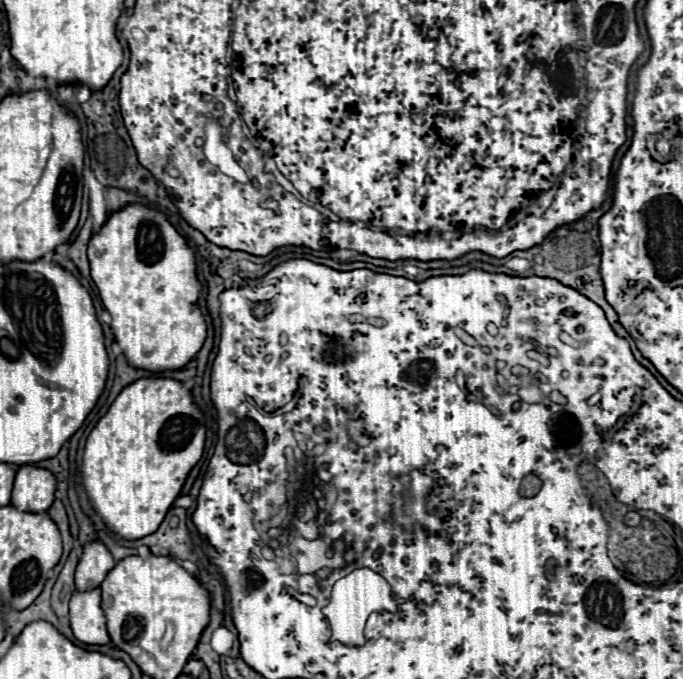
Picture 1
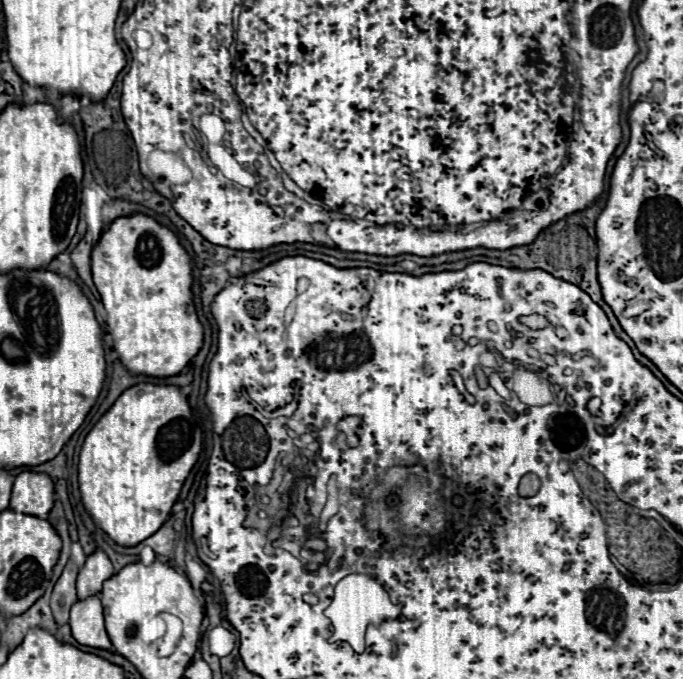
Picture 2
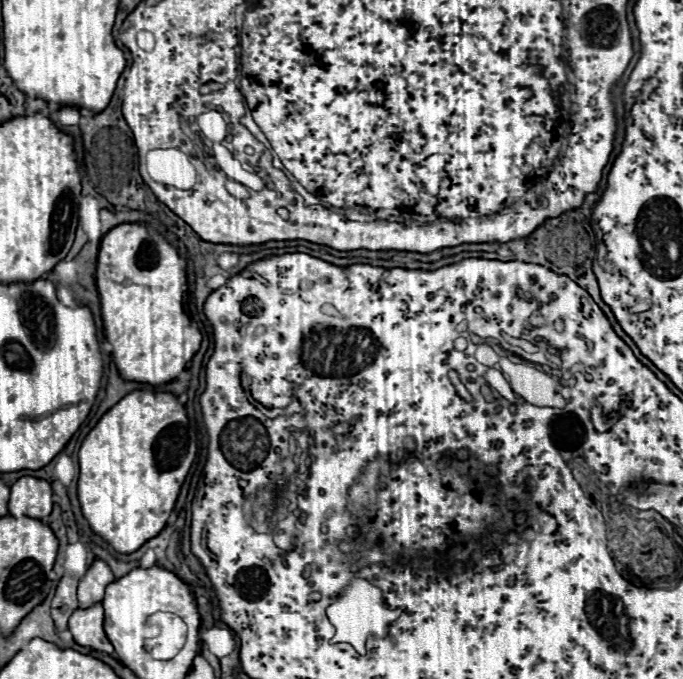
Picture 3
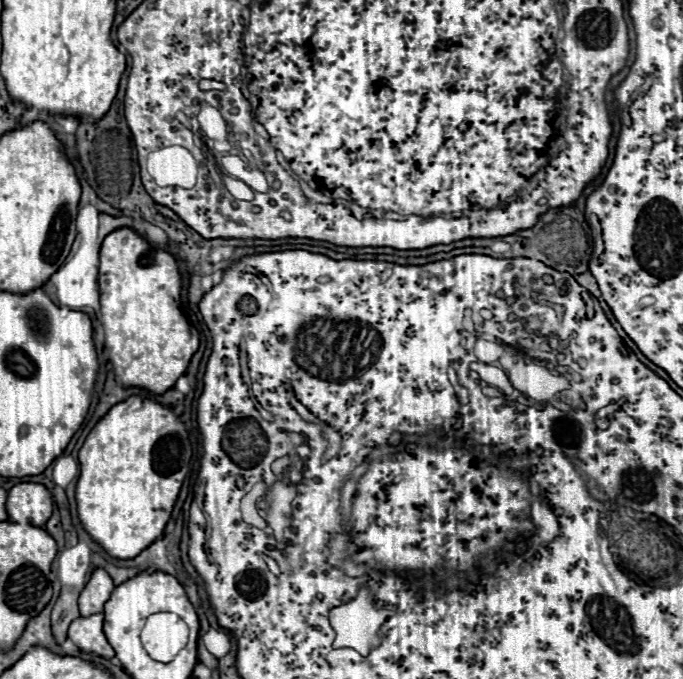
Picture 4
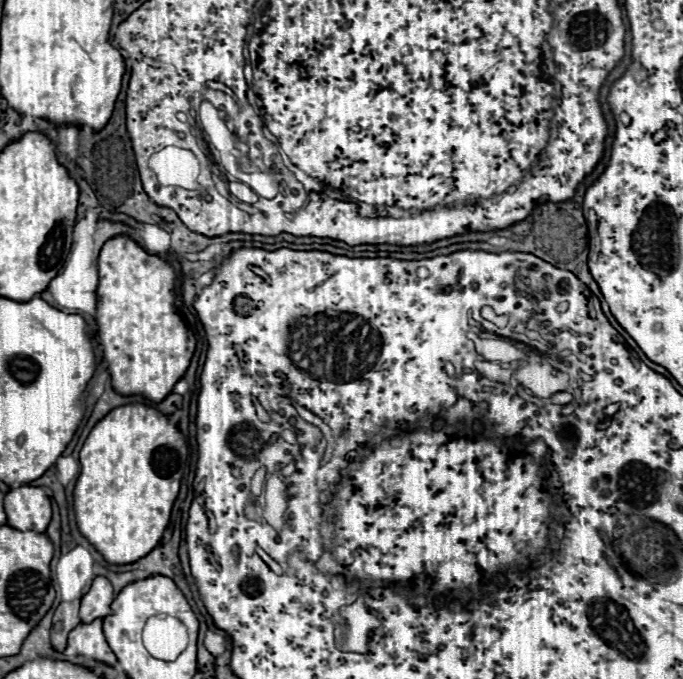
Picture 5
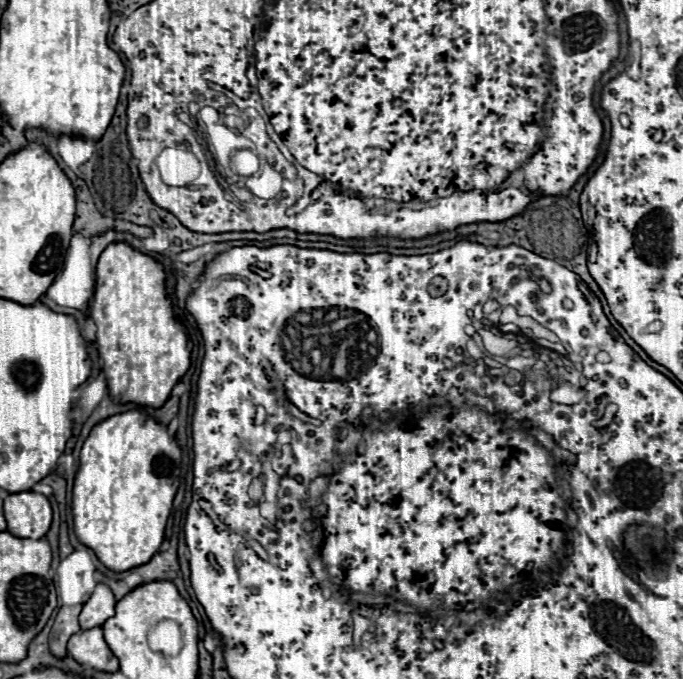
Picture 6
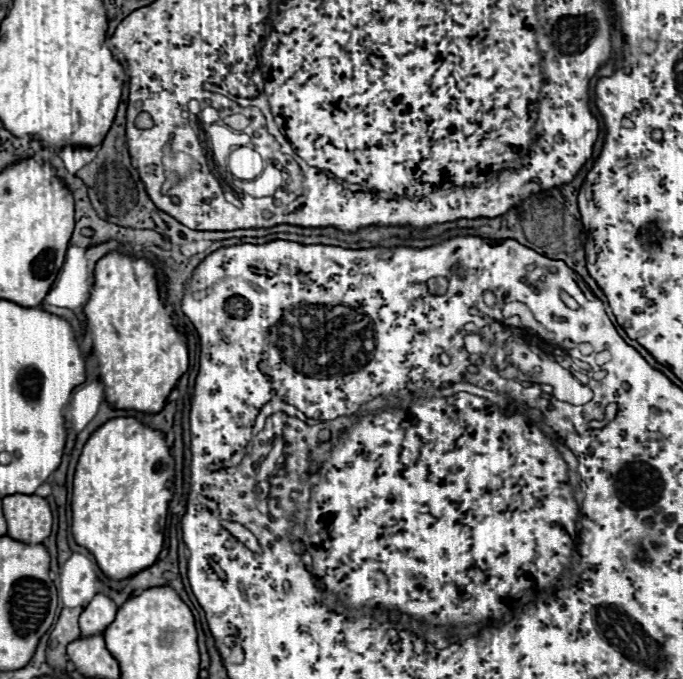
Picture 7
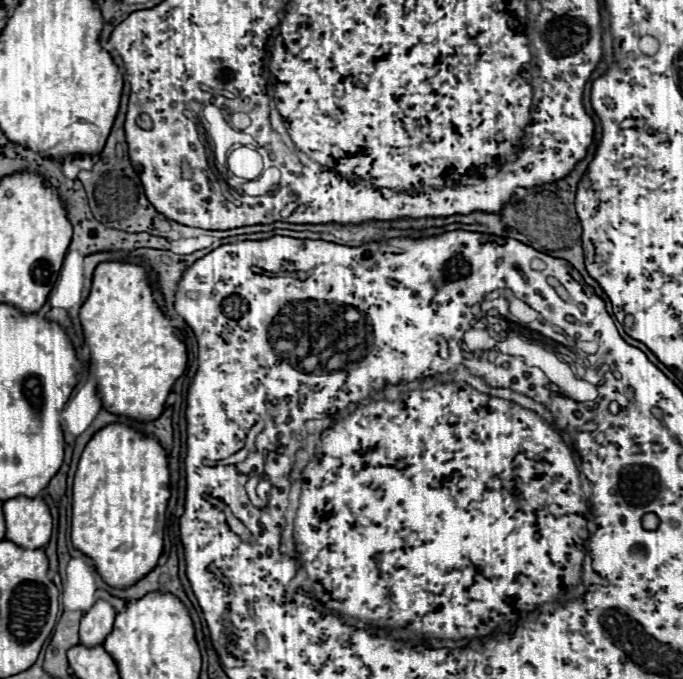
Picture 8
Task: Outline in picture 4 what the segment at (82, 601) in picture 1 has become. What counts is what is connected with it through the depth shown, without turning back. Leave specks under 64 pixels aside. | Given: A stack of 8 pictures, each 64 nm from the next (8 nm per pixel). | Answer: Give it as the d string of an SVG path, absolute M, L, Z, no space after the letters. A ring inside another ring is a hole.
M94 614L88 618L76 618L70 624L68 638L86 654L96 654L100 658L114 658L114 650L108 644L104 632L102 632L102 618L104 614Z

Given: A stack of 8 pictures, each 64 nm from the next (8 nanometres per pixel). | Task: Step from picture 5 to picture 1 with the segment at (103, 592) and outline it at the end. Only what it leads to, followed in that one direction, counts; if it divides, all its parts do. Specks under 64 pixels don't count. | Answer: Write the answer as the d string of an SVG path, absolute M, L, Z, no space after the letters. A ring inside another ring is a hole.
M100 542L86 544L80 564L76 568L76 590L88 592L98 588L112 568L114 568L114 558L104 544Z

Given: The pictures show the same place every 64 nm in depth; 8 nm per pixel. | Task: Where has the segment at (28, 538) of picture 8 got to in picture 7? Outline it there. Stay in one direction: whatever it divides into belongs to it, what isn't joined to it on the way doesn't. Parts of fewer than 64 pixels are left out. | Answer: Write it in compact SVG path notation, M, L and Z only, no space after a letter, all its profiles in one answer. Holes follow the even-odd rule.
M6 496L4 516L8 522L8 536L18 542L42 544L50 536L52 512L48 502L40 496Z

